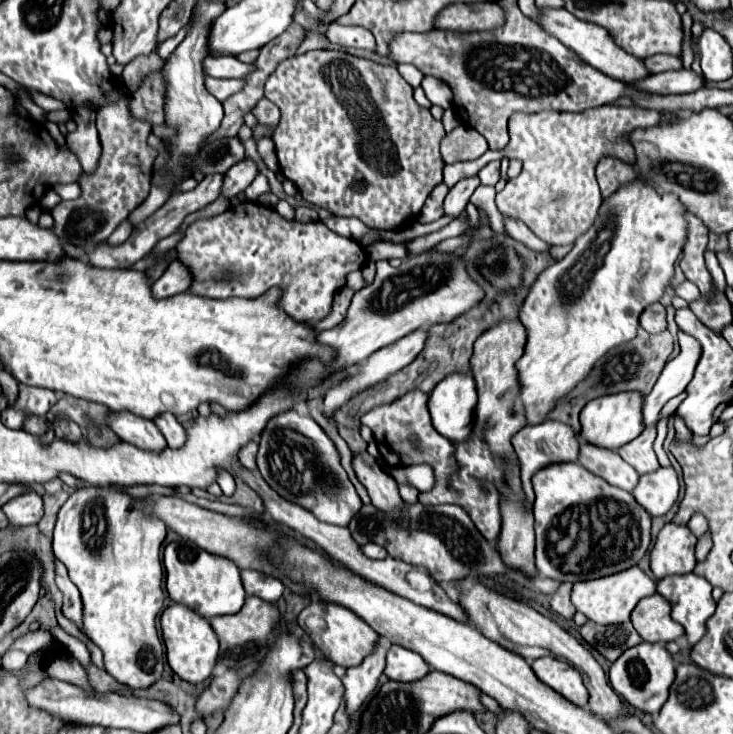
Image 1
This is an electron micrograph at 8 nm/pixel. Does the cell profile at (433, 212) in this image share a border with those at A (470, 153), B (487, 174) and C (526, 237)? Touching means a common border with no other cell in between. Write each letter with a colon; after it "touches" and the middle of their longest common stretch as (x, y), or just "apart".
A: apart
B: apart
C: apart

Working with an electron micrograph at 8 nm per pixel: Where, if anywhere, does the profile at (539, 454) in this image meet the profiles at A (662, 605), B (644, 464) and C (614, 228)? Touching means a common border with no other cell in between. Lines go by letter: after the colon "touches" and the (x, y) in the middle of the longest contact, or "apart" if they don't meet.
A: apart
B: apart
C: touches (537, 423)

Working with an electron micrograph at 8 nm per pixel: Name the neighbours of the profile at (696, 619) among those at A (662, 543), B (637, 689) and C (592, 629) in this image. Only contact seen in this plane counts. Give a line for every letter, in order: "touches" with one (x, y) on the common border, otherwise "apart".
A: touches (674, 574)
B: apart
C: apart

